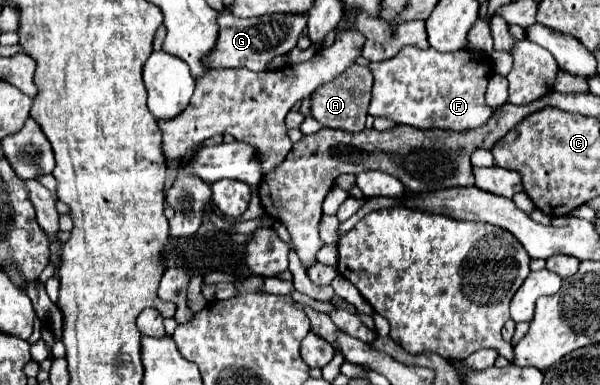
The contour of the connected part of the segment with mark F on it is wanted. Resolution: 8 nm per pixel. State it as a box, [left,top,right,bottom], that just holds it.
[370,46,492,132]

